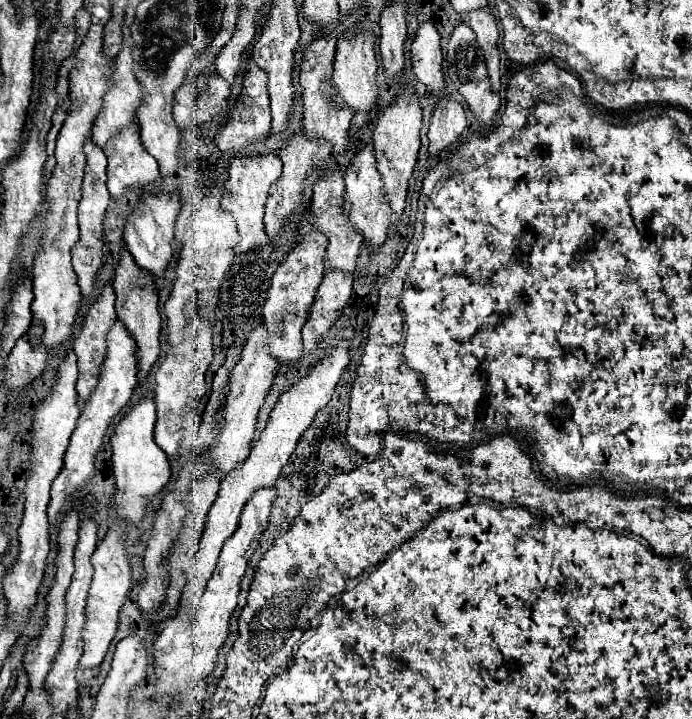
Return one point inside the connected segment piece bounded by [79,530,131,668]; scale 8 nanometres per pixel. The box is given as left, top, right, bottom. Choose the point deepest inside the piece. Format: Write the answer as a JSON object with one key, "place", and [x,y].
{"place":[111,581]}

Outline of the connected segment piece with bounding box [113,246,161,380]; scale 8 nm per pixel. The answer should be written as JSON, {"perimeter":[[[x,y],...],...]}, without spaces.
{"perimeter":[[[121,246],[121,260],[117,264],[115,270],[115,278],[113,278],[113,286],[115,286],[115,294],[117,294],[117,318],[125,322],[127,330],[131,332],[131,336],[137,342],[137,356],[139,356],[139,380],[145,380],[145,376],[149,374],[153,362],[159,358],[159,330],[161,330],[161,316],[157,312],[157,284],[155,284],[155,276],[147,270],[139,270],[135,266],[133,256],[129,254],[129,250],[125,246]]]}

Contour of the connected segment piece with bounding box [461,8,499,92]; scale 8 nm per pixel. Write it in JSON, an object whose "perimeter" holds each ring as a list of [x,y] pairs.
{"perimeter":[[[479,8],[467,14],[461,14],[461,22],[471,26],[471,30],[477,34],[477,42],[481,44],[485,52],[485,62],[489,68],[489,78],[493,84],[493,90],[499,90],[499,50],[497,50],[497,40],[499,40],[499,30],[495,16],[491,14],[489,8]]]}

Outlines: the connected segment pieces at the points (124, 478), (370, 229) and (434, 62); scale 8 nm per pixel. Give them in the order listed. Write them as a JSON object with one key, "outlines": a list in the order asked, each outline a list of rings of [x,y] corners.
{"outlines":[[[[153,396],[141,398],[115,426],[111,436],[113,448],[113,472],[117,480],[117,494],[115,494],[115,508],[113,514],[119,514],[129,524],[139,524],[147,512],[147,496],[157,496],[163,486],[169,482],[169,460],[167,454],[155,444],[153,428],[157,422],[157,410]]],[[[373,142],[365,144],[365,148],[361,148],[353,156],[351,164],[345,170],[345,186],[347,186],[347,196],[345,196],[343,208],[349,216],[349,224],[353,224],[363,234],[367,248],[379,248],[387,240],[391,208],[387,204],[387,198],[385,198],[385,188],[383,188],[381,174],[377,170]]],[[[431,22],[419,24],[417,36],[411,44],[411,66],[419,82],[427,86],[427,90],[443,90],[443,72],[441,72],[441,46],[439,32]]]]}

